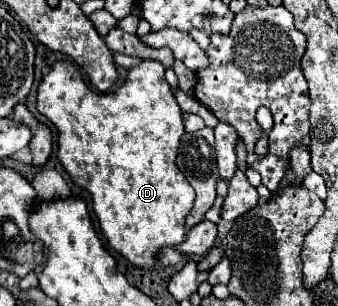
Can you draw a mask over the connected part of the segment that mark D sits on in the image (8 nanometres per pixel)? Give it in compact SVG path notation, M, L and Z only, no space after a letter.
M145 59L131 67L123 85L111 93L99 93L87 87L73 63L57 61L39 83L37 109L57 127L61 165L75 185L91 193L101 231L115 251L137 267L153 267L163 245L173 247L185 239L185 217L193 207L195 191L175 165L179 139L185 133L183 115L159 61Z

